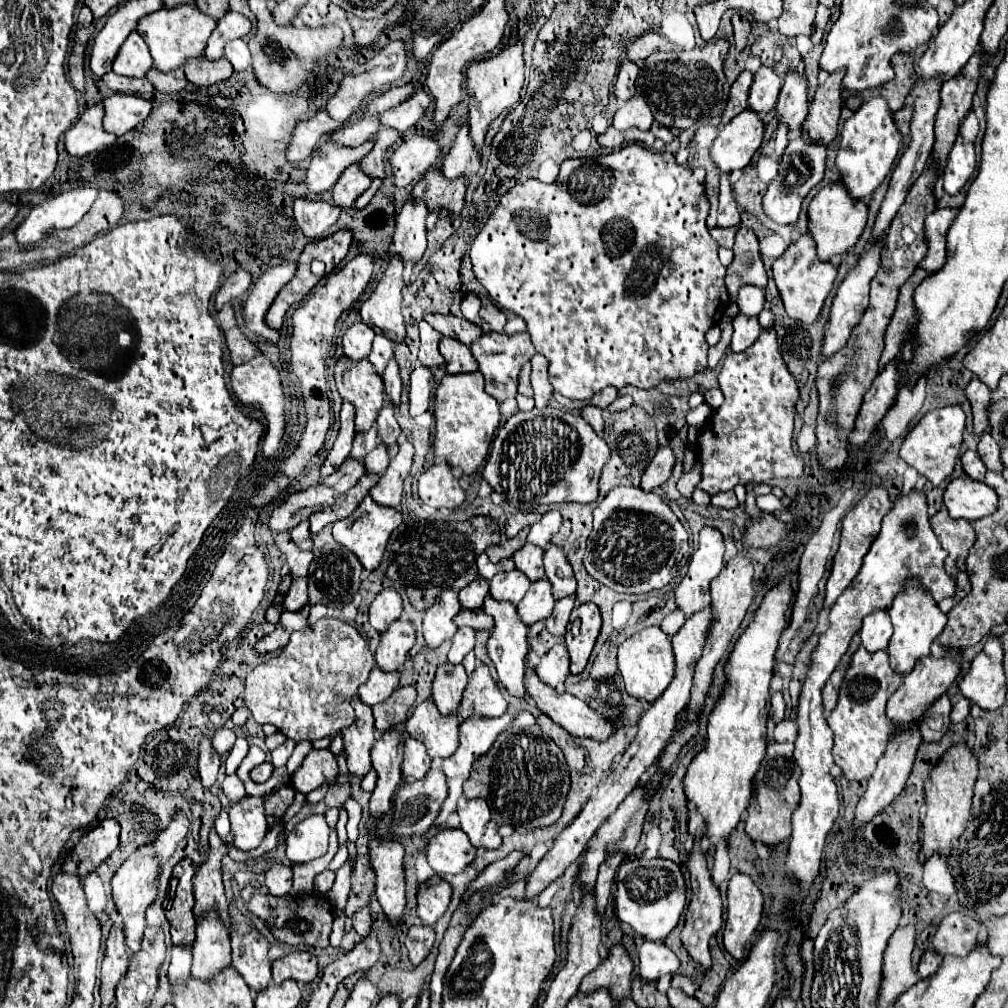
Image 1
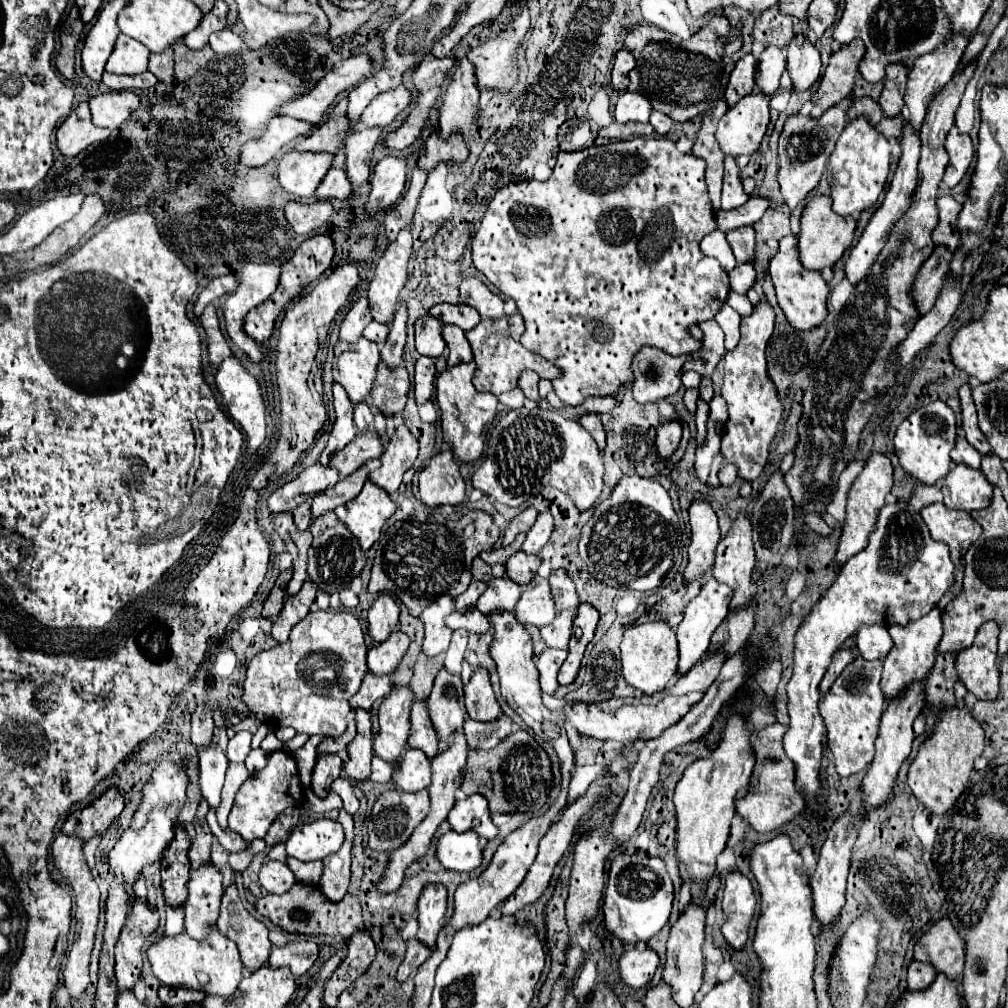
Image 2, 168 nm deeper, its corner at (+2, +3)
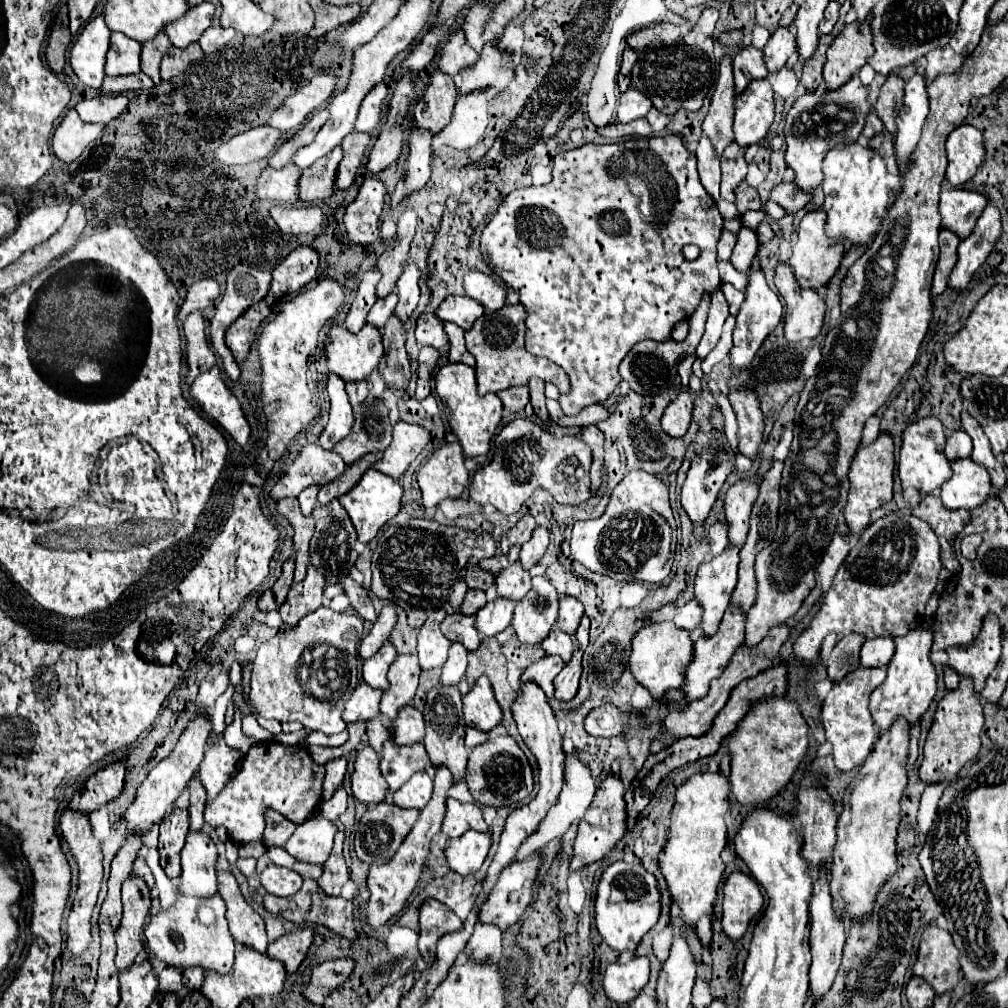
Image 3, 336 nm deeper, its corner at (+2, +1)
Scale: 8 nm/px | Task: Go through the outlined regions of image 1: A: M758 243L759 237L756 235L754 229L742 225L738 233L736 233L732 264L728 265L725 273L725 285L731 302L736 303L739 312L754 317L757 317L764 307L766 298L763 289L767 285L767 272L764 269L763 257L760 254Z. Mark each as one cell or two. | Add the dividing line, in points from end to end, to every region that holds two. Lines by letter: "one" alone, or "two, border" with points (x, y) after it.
A: two, border (762, 290), (757, 285), (745, 284), (737, 292), (735, 301)

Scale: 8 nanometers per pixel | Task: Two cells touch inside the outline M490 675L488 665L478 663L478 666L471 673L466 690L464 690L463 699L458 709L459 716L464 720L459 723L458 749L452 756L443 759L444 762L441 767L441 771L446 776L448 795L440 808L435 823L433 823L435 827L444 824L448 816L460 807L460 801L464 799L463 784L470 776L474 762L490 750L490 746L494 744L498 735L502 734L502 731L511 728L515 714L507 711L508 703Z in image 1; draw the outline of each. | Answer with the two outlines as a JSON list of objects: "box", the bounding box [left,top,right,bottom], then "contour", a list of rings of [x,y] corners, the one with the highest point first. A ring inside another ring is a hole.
[{"box":[458,663,508,720],"contour":[[[481,663],[471,673],[458,709],[463,720],[500,717],[507,712],[508,703],[490,675],[488,665]]]},{"box":[433,711,514,827],"contour":[[[507,711],[500,717],[473,717],[459,723],[458,749],[456,749],[456,752],[453,753],[452,756],[443,759],[444,762],[441,767],[441,771],[443,771],[446,776],[448,795],[446,796],[446,800],[444,800],[444,804],[442,804],[442,807],[440,808],[440,813],[438,813],[438,817],[435,819],[433,826],[438,827],[441,824],[444,824],[448,819],[448,816],[451,813],[456,812],[457,808],[460,807],[460,801],[464,799],[463,784],[470,776],[472,765],[478,758],[483,757],[484,754],[490,750],[490,746],[494,744],[498,735],[502,734],[502,731],[511,728],[514,716],[514,713]]]}]

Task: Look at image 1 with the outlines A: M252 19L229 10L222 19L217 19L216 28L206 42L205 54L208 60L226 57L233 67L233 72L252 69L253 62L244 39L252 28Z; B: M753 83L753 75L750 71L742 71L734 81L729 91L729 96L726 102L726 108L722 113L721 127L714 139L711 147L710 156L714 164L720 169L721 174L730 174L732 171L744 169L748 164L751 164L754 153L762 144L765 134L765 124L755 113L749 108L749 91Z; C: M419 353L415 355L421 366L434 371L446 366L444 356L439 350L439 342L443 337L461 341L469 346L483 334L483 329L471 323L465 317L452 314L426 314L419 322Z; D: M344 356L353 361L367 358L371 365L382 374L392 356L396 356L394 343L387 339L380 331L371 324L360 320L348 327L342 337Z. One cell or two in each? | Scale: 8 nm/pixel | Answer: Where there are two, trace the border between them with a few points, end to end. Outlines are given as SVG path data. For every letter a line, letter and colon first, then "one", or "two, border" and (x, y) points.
A: two, border (240, 39), (234, 38), (230, 40), (224, 46), (224, 55)
B: two, border (749, 108), (745, 108), (722, 125)
C: two, border (423, 320), (433, 328), (443, 336)
D: two, border (377, 331), (373, 336), (368, 357)

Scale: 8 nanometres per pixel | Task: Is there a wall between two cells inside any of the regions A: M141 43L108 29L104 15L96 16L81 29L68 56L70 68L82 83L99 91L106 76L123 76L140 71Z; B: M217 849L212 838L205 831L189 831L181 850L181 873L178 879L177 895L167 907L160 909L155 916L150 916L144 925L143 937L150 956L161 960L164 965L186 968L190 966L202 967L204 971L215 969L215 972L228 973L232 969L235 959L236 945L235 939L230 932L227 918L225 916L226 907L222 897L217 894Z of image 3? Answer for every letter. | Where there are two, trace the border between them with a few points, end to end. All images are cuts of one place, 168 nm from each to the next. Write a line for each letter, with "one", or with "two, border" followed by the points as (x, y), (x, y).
A: two, border (111, 31), (104, 60), (104, 72), (107, 75)
B: two, border (178, 892), (187, 896), (210, 896), (216, 893)

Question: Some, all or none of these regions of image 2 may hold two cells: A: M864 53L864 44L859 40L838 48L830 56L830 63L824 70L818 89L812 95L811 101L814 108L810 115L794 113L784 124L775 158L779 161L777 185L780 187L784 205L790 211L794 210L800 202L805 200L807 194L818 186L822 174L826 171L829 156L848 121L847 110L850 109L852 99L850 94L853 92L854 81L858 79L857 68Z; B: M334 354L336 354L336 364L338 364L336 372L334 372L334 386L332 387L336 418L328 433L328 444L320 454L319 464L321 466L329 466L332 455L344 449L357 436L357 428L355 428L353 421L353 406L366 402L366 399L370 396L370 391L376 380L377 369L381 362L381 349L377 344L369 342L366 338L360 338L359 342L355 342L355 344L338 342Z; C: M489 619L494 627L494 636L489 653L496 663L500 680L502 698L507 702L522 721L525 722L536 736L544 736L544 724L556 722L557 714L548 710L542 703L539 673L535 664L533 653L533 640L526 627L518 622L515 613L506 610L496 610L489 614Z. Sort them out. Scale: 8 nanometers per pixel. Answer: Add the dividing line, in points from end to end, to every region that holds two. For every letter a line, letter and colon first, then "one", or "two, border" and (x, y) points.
A: two, border (849, 97), (832, 105), (819, 117), (808, 115)
B: two, border (334, 383), (336, 382), (347, 393), (349, 401), (353, 405)
C: one

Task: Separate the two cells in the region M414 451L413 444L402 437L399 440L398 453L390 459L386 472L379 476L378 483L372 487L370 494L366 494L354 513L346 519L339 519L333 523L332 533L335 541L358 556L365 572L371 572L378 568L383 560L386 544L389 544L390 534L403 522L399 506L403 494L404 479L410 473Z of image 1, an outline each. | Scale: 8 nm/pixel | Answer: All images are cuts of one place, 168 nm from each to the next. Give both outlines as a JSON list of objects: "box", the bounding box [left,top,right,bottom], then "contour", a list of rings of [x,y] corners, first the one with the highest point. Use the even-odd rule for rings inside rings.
[{"box":[370,437,415,508],"contour":[[[405,437],[399,440],[398,453],[389,461],[386,472],[379,476],[378,483],[370,491],[376,503],[390,508],[399,508],[404,479],[410,473],[415,447]]]},{"box":[332,494,403,572],"contour":[[[366,494],[354,513],[346,519],[339,519],[333,523],[332,533],[337,544],[350,549],[351,553],[358,556],[365,572],[371,572],[381,564],[386,544],[389,544],[390,534],[394,532],[394,529],[399,528],[403,522],[402,518],[399,508],[379,505],[371,495]]]}]

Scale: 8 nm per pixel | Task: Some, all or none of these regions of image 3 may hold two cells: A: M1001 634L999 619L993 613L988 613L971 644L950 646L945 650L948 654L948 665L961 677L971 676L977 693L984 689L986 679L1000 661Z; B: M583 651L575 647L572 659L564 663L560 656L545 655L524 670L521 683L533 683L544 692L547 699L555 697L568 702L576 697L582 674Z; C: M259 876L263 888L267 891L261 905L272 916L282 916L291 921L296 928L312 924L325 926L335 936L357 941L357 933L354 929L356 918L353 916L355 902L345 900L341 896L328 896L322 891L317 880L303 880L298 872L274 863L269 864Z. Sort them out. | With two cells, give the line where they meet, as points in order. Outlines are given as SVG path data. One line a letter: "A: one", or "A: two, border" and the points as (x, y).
A: one
B: two, border (565, 663), (552, 680), (554, 696)
C: two, border (303, 880), (299, 889), (291, 896), (277, 896), (269, 892), (267, 893)

